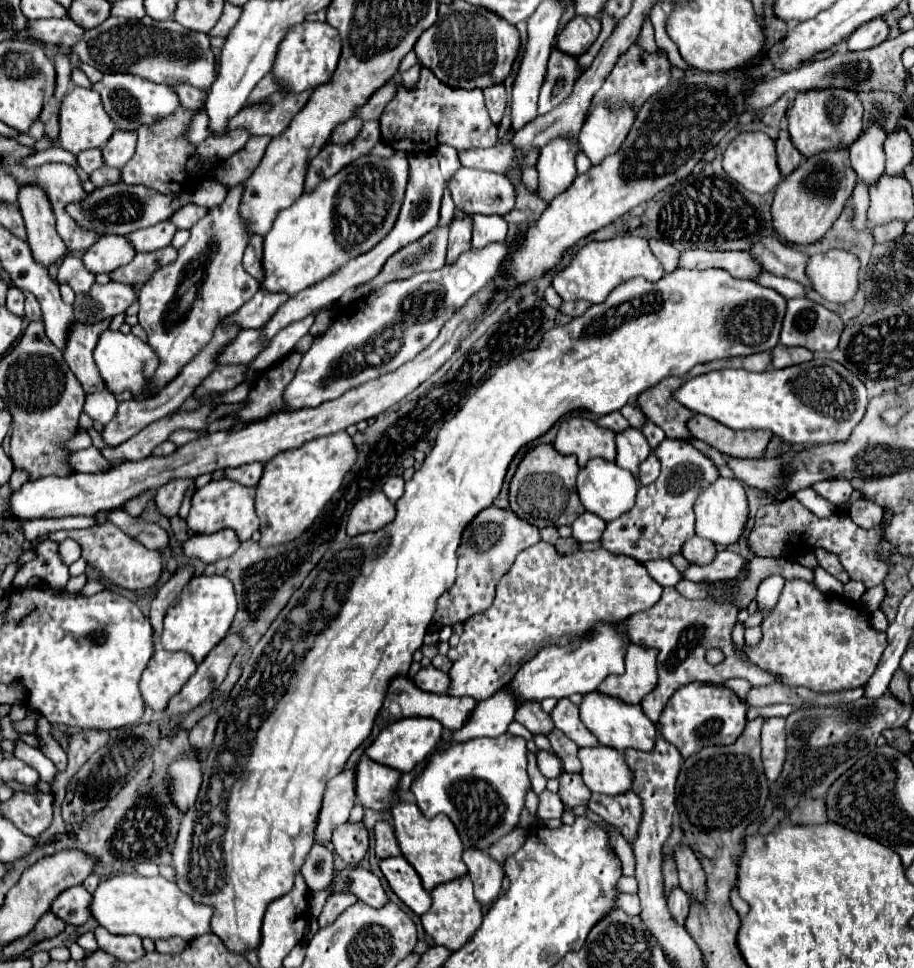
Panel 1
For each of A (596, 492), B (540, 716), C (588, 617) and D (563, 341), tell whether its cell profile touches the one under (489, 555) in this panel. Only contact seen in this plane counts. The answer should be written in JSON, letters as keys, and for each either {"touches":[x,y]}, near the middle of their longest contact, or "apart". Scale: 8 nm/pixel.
{"A":"apart","B":"apart","C":{"touches":[499,580]},"D":{"touches":[456,564]}}

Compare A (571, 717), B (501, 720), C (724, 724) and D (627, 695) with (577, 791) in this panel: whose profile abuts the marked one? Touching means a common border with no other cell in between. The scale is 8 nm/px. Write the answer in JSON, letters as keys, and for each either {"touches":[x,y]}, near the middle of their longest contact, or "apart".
{"A":"apart","B":"apart","C":"apart","D":"apart"}

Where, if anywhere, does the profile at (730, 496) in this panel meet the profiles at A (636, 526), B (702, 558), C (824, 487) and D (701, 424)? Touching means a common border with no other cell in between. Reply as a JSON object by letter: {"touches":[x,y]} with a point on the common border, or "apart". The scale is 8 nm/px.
{"A":{"touches":[695,502]},"B":{"touches":[705,538]},"C":"apart","D":"apart"}

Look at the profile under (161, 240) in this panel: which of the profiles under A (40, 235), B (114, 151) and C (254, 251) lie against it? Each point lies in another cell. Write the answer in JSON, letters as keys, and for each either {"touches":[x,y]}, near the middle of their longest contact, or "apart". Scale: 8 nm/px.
{"A":"apart","B":"apart","C":"apart"}

